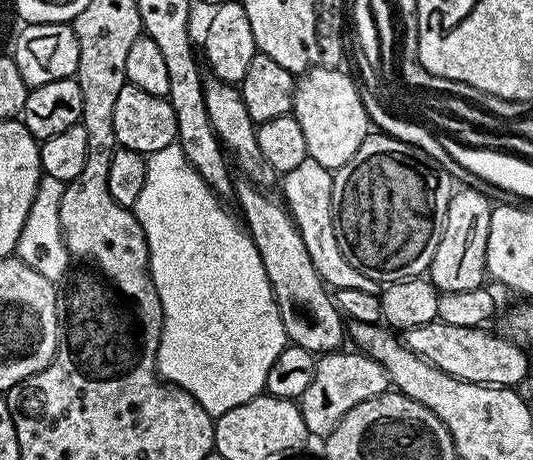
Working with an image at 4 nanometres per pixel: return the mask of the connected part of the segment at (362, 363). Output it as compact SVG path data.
M359 350L344 351L325 352L317 359L314 378L310 378L306 394L300 396L300 413L308 427L309 437L329 436L334 426L338 426L344 415L358 406L358 402L366 402L366 398L389 391L390 381L381 364Z

